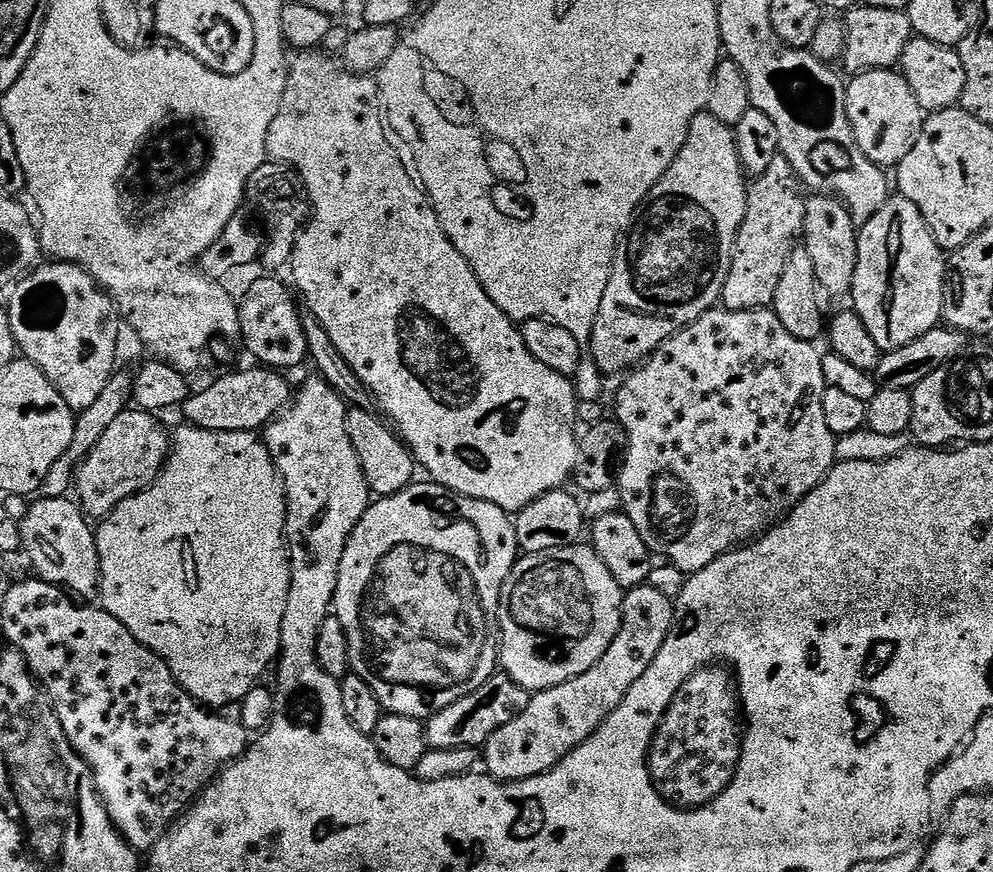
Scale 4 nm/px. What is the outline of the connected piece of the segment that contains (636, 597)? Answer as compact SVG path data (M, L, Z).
M649 583L627 589L620 629L606 654L602 654L586 674L578 674L578 678L570 678L570 682L535 693L514 722L502 726L502 730L488 739L482 748L482 764L488 767L485 768L487 775L501 782L525 780L558 766L566 754L595 734L622 698L626 698L630 686L646 674L654 658L658 658L658 650L662 650L662 642L666 642L673 623L674 604L665 594Z

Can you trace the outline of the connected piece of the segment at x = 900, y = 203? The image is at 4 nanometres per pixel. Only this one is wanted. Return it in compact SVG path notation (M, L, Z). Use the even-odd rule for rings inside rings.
M893 195L859 229L856 245L858 262L854 266L851 307L881 353L898 350L941 323L946 252L938 246L914 202Z

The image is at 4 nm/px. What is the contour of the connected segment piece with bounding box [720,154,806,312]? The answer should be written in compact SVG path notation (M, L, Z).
M777 154L766 169L766 174L751 181L746 218L742 218L732 251L730 274L720 295L723 307L732 312L749 312L771 305L774 290L778 290L778 282L782 278L782 270L786 270L792 249L797 247L804 235L805 218L806 192L802 181L796 177L794 166L790 166L788 159L783 154Z

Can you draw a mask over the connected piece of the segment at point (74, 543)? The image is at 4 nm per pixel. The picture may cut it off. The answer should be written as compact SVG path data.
M52 496L49 500L33 499L24 520L19 521L23 555L28 555L37 577L80 596L97 595L100 586L100 559L96 533L79 503Z

